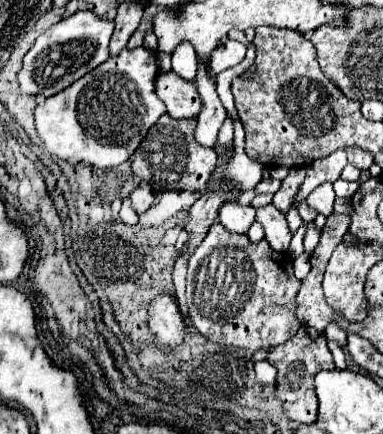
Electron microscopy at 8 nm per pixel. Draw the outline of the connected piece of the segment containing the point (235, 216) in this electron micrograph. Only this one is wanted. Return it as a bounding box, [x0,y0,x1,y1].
[220,201,254,235]

